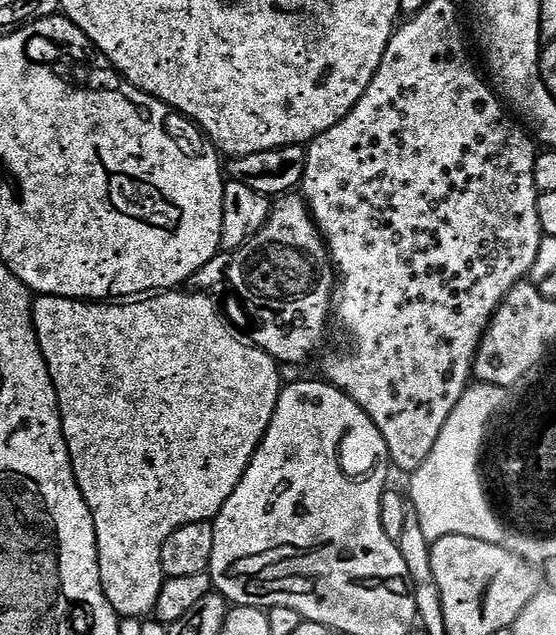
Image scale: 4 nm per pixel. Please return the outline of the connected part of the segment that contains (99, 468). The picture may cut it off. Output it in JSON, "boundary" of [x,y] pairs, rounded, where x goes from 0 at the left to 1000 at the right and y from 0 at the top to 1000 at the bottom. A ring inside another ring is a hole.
{"boundary":[[[291,458],[259,471],[232,471],[223,477],[169,477],[133,474],[128,468],[76,466],[59,476],[59,513],[77,553],[77,565],[85,572],[85,584],[103,613],[103,639],[110,649],[110,671],[135,754],[156,798],[167,803],[185,931],[192,937],[192,950],[200,950],[218,975],[261,975],[281,961],[286,931],[293,931],[293,918],[300,912],[290,891],[293,855],[300,855],[304,844],[336,824],[381,822],[388,816],[401,792],[408,792],[415,773],[423,773],[430,754],[437,754],[466,698],[477,688],[509,611],[500,570],[446,535],[432,537],[397,501],[388,477],[369,468],[376,465],[362,458],[326,460],[333,458]]]}

